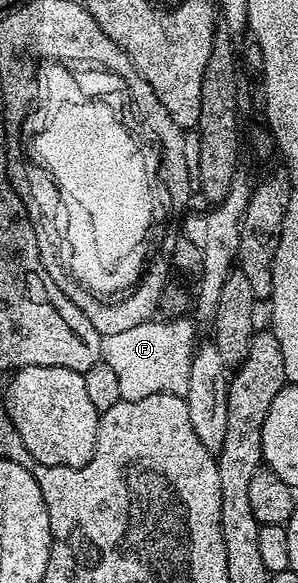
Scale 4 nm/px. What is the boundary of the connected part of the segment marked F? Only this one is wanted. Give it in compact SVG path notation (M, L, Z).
M189 316L172 317L157 322L147 320L123 333L100 339L99 353L102 363L112 367L120 384L120 399L136 401L157 393L176 393L184 397L189 388L189 372L197 348L196 321Z

